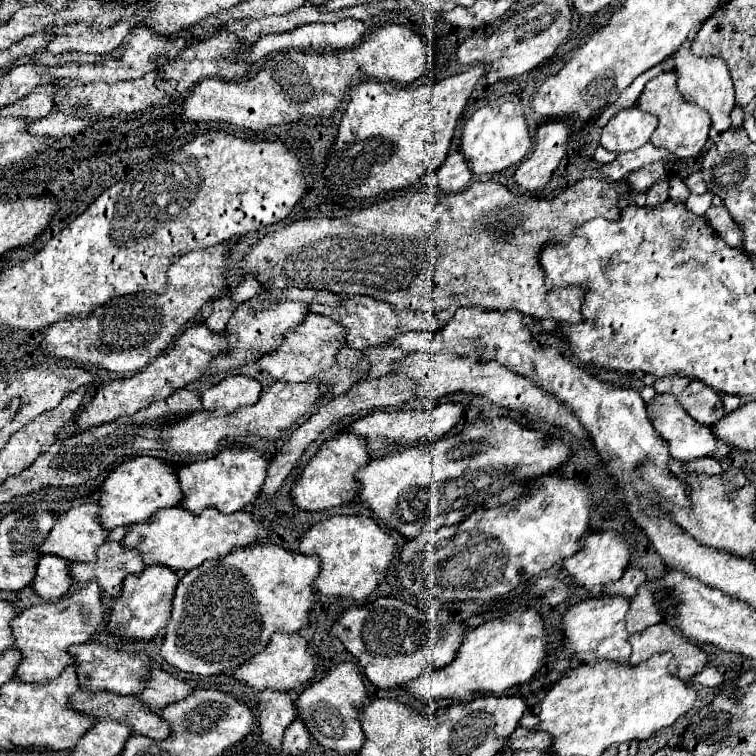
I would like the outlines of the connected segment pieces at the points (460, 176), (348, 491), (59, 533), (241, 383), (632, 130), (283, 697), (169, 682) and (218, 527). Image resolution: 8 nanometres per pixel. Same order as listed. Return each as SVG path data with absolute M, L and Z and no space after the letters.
M450 150L446 162L438 168L438 180L442 192L460 192L464 190L472 180L472 170L468 166L468 160L458 150Z
M344 432L344 434L338 434L330 440L326 440L320 446L320 450L308 460L308 464L304 466L298 480L292 484L292 490L290 490L292 506L300 508L300 510L318 512L318 510L326 510L326 508L334 508L334 506L340 506L340 504L354 502L356 492L358 492L356 472L366 462L370 462L366 442L362 438L356 440L356 434Z
M82 504L82 506L70 508L64 514L58 514L50 534L46 536L44 544L40 546L40 552L60 556L68 562L92 562L92 560L96 560L96 548L100 544L104 544L106 536L108 536L108 530L104 530L96 522L96 512L98 512L98 504Z
M230 376L202 394L202 406L206 410L226 408L228 412L234 412L240 406L256 404L256 400L260 398L260 390L262 386L254 378Z
M626 108L626 110L620 110L610 122L608 126L602 128L602 136L600 136L600 144L606 148L606 150L612 150L612 152L630 152L630 150L636 150L640 146L644 146L648 140L650 140L650 134L656 130L658 126L658 118L652 116L652 114L646 114L646 112L640 112L640 108Z
M262 692L258 698L260 740L266 746L280 748L284 730L296 720L294 700L288 692Z
M152 668L146 688L138 692L136 698L152 712L158 712L164 706L182 700L190 692L192 692L192 686L188 682L176 680L174 676L170 676L170 672L164 672L160 668Z
M162 508L160 512L152 514L146 522L128 526L124 540L120 542L124 548L136 550L144 566L162 564L174 572L188 572L200 566L204 560L218 560L226 556L236 546L250 546L258 538L266 536L266 528L262 522L254 520L250 512L234 512L222 514L216 508L206 508L200 516L192 516L190 512L182 512L182 508Z

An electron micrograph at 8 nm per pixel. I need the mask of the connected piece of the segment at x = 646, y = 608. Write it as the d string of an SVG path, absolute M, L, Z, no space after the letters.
M642 584L638 588L638 594L630 602L630 610L626 612L626 630L630 634L636 634L636 632L646 630L648 626L658 624L660 620L662 620L662 616L660 616L660 610L652 598L650 586Z

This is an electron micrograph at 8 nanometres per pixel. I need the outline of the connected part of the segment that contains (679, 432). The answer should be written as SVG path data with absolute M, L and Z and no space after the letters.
M656 394L648 402L648 418L652 420L652 426L656 428L658 436L662 436L668 442L668 452L676 460L692 460L700 456L712 456L712 458L722 460L730 454L730 446L720 442L708 426L692 420L692 416L684 412L684 408L676 406L676 396L672 394Z

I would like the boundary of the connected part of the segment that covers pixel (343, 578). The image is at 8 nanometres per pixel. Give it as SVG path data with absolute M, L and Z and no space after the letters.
M332 516L328 520L322 520L322 522L314 524L308 532L302 534L300 544L298 544L298 552L308 554L308 556L310 554L316 554L320 558L320 574L318 574L318 578L312 584L312 588L316 592L326 594L326 596L340 596L340 598L364 600L380 584L380 580L386 574L386 568L394 560L396 540L388 532L384 532L376 524L376 520L372 520L368 516Z

